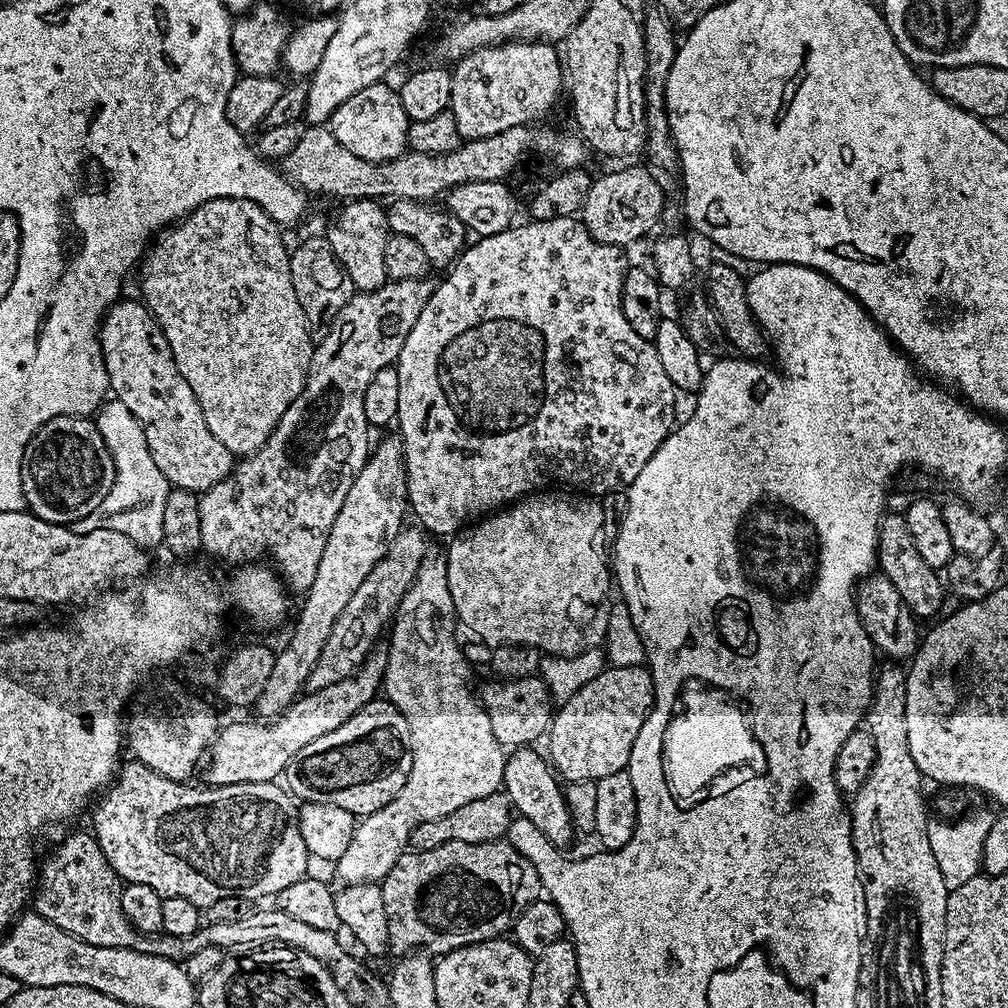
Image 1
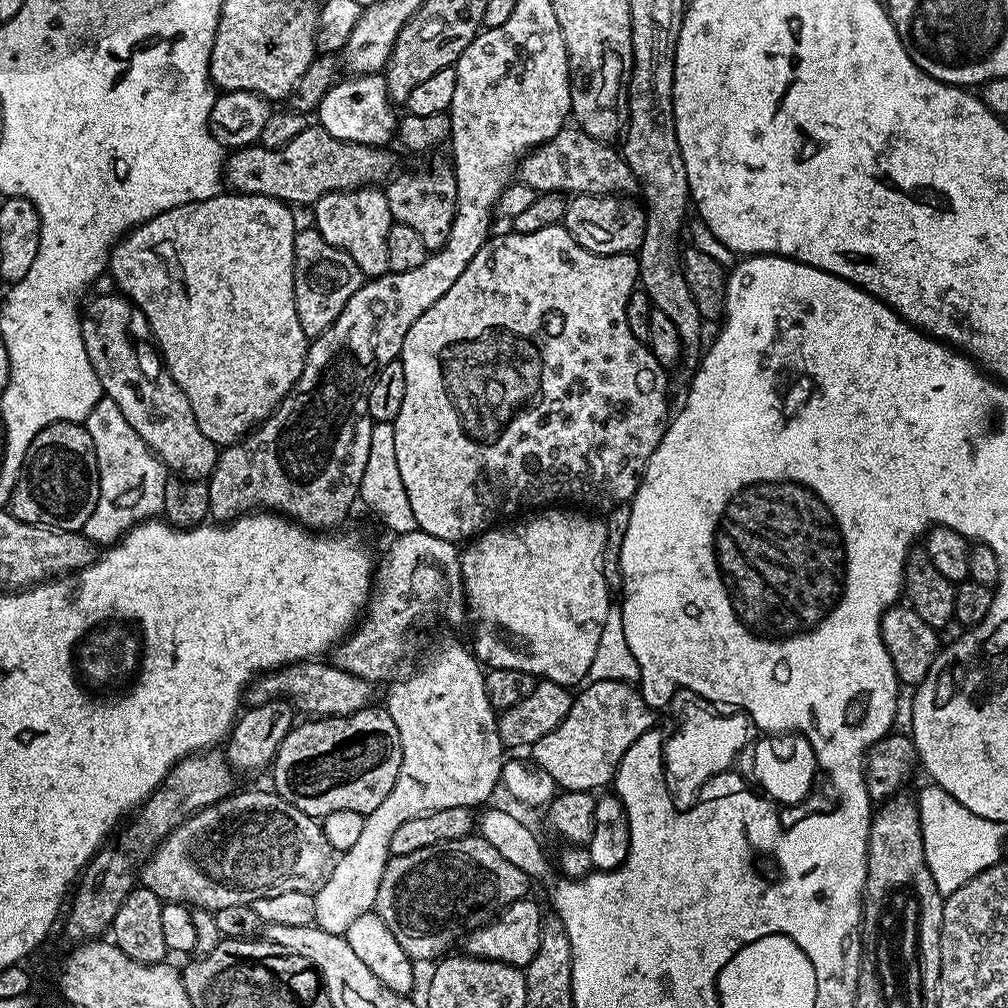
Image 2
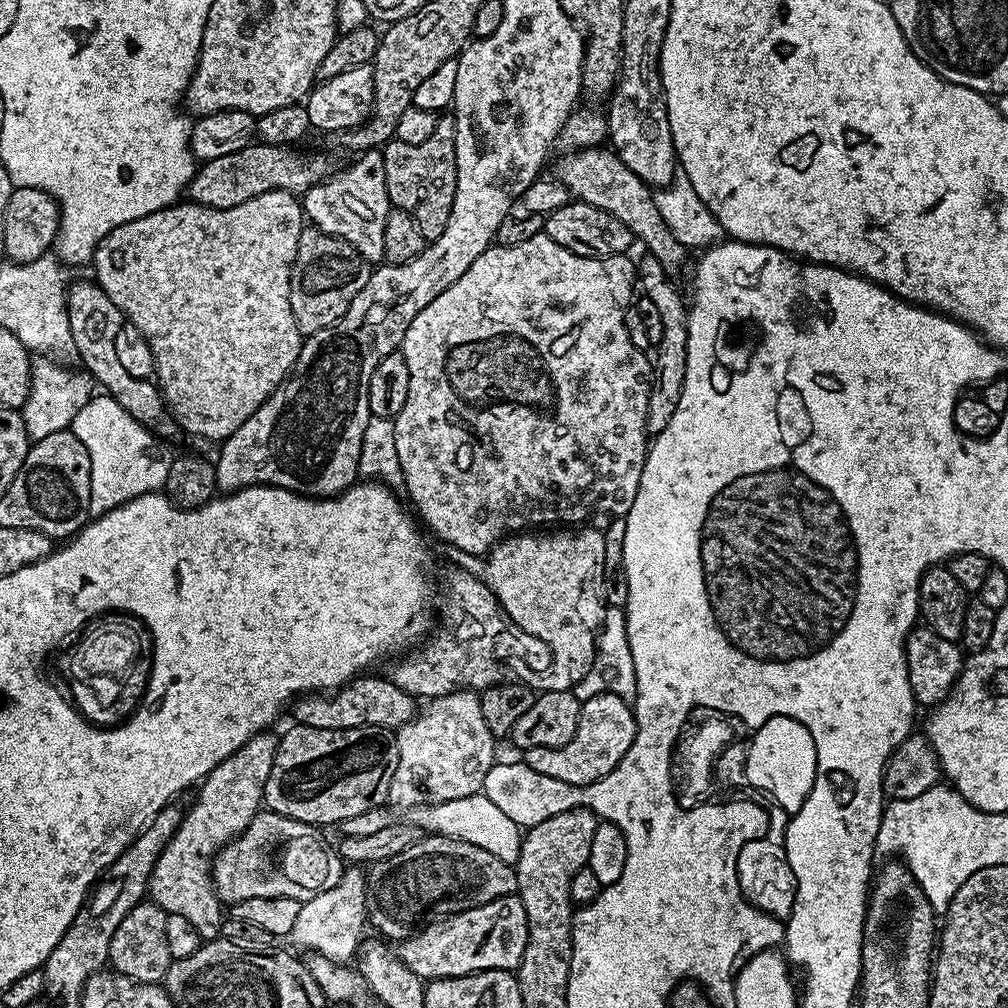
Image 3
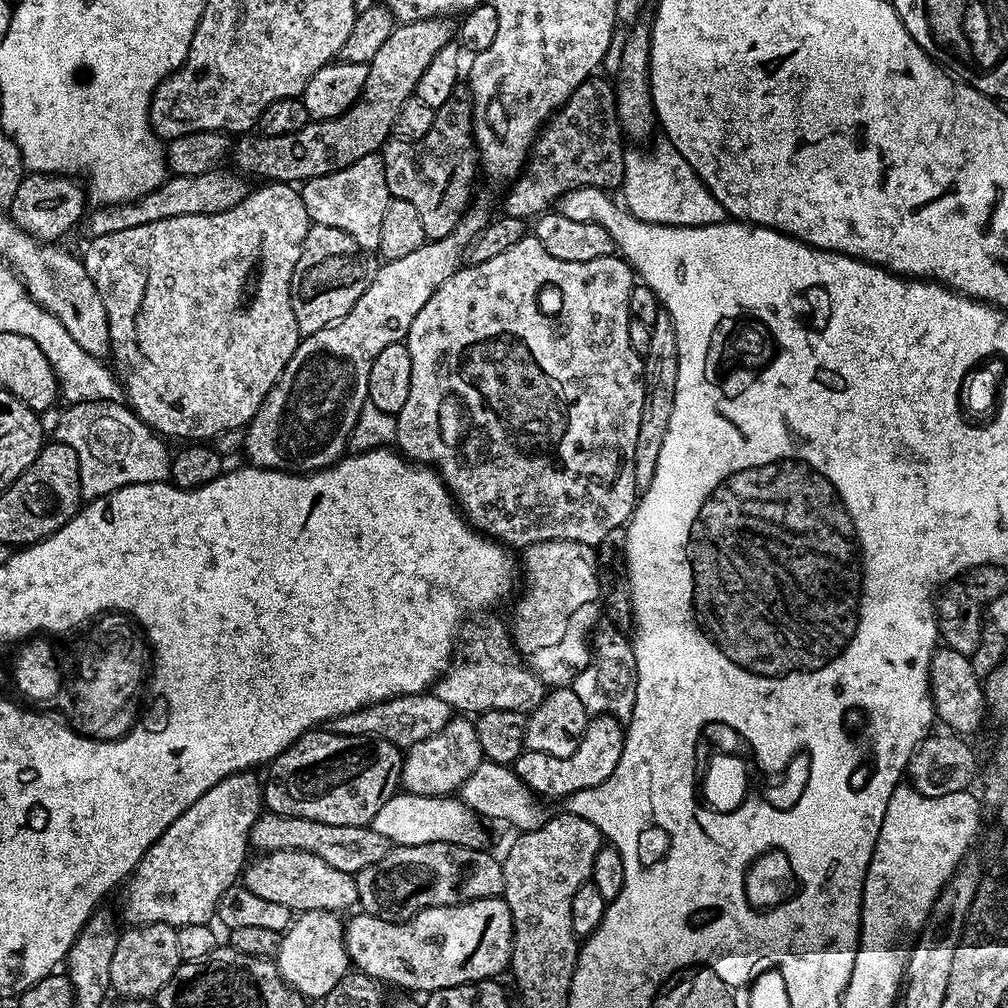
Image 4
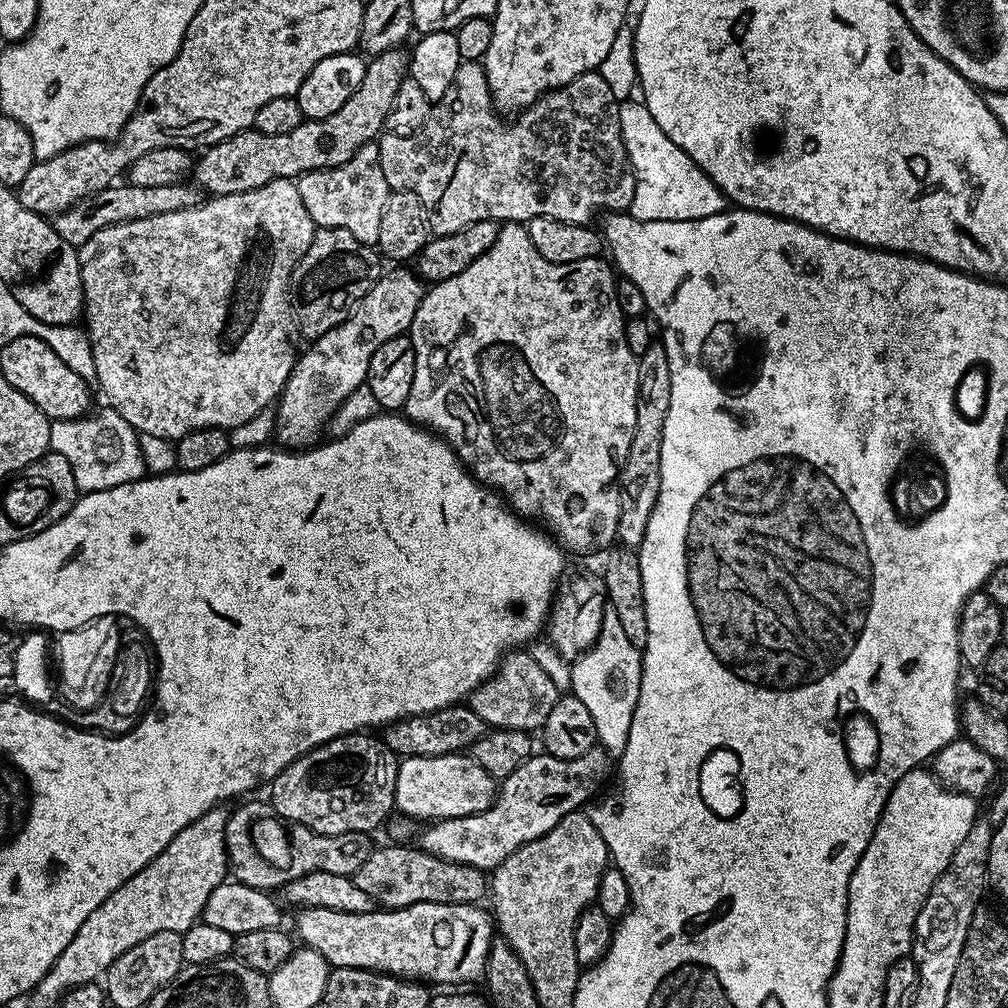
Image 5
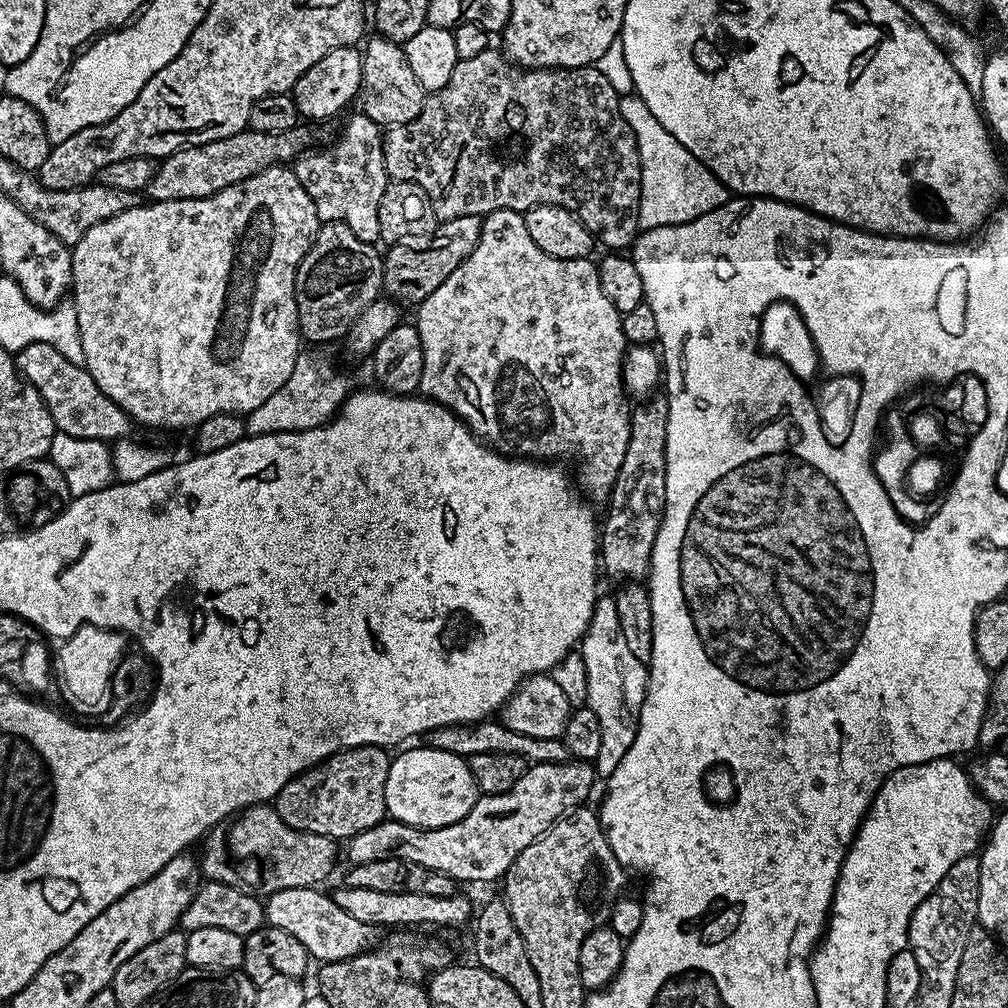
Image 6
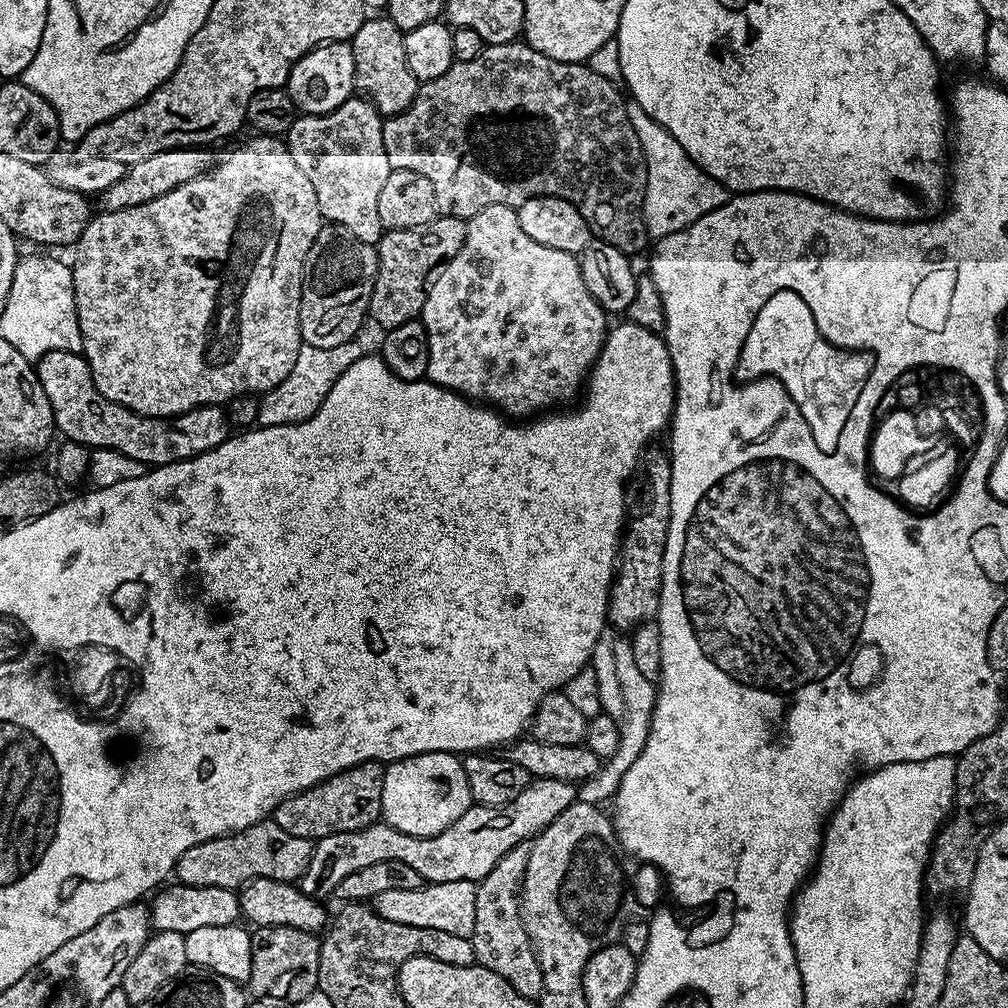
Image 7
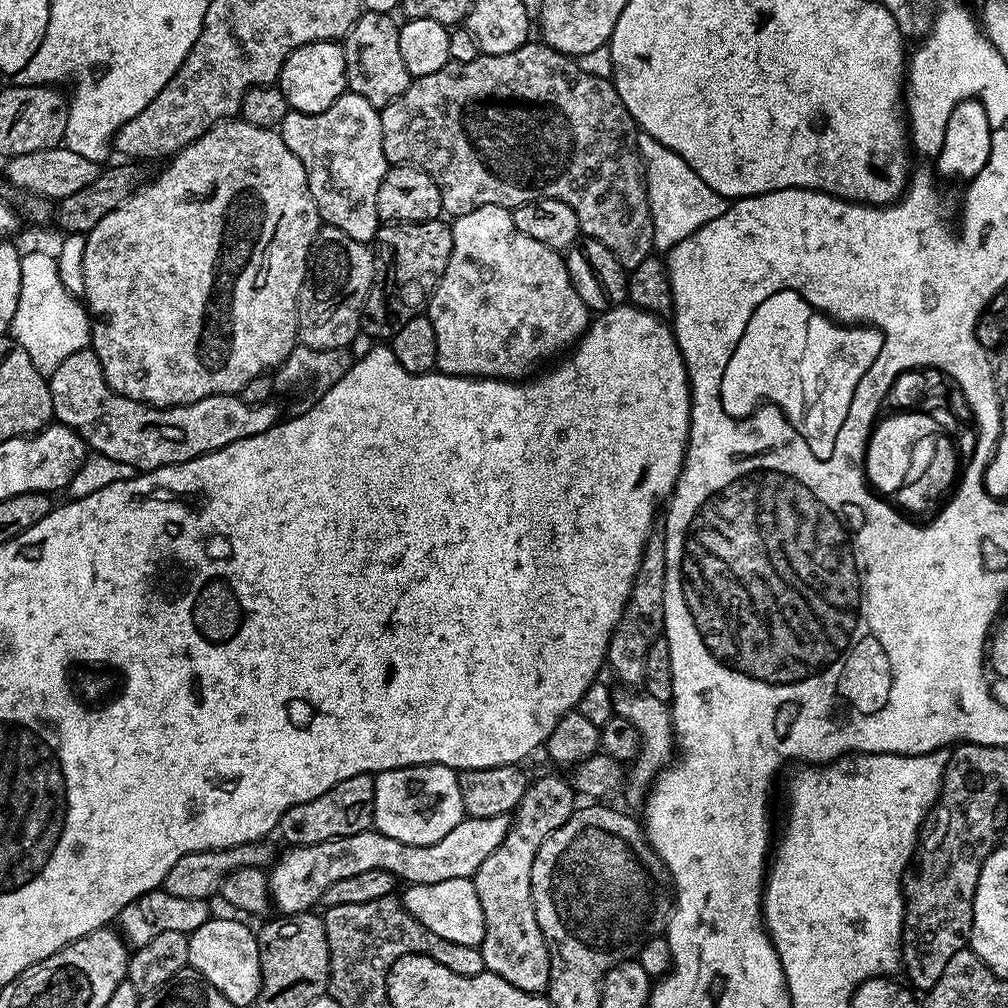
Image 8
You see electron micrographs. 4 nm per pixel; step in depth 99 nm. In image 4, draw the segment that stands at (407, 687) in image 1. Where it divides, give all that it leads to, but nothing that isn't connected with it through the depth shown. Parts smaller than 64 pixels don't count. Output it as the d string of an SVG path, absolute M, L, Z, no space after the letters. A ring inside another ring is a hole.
M468 718L451 719L438 734L407 749L403 757L400 782L403 791L412 792L415 796L447 797L455 793L466 782L466 778L470 778L470 774L478 770L480 764L485 763L482 746L478 746L476 725ZM310 910L299 913L280 937L280 948L274 957L276 969L293 991L309 1001L323 1001L324 996L330 994L330 990L334 990L334 986L338 986L341 978L350 971L344 926L345 921L335 912Z

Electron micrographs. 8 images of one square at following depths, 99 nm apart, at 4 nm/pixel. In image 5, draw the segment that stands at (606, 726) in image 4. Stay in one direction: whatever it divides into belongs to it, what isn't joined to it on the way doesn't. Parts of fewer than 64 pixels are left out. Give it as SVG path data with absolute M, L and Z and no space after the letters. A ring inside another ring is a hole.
M599 746L582 754L582 758L569 760L559 760L547 754L533 754L526 762L522 762L522 766L518 766L518 770L514 770L514 774L510 774L503 780L496 793L496 801L489 808L476 812L473 816L459 816L429 823L425 827L428 829L418 840L419 847L450 862L474 866L481 870L494 869L503 860L510 858L510 854L514 854L514 850L518 850L526 842L534 842L534 838L554 830L554 826L558 826L558 822L562 822L566 814L583 809L597 795L595 792L603 786L604 779L608 776L608 763L610 763L608 753Z

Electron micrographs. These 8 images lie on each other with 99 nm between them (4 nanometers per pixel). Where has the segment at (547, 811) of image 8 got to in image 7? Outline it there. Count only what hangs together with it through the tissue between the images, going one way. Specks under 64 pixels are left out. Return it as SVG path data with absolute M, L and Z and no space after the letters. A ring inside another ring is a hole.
M528 842L514 846L498 860L498 866L494 866L486 878L479 880L474 902L474 930L470 939L476 963L506 978L506 982L510 982L518 994L539 1001L544 992L542 966L532 948L532 939L526 932L520 913L520 886L524 883L526 862L530 858L531 849L532 845Z

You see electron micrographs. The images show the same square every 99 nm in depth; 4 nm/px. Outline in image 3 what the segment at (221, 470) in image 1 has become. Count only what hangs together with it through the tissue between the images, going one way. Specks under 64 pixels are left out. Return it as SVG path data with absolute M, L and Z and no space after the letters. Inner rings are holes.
M73 283L68 290L68 314L79 363L85 364L83 367L87 375L91 376L99 387L101 384L104 387L101 389L107 395L116 399L122 409L128 411L147 429L173 427L173 417L159 387L151 379L139 380L138 377L132 376L131 370L124 365L124 360L120 357L120 327L126 324L126 317L118 310L118 306L114 306L114 302L110 302L99 284Z

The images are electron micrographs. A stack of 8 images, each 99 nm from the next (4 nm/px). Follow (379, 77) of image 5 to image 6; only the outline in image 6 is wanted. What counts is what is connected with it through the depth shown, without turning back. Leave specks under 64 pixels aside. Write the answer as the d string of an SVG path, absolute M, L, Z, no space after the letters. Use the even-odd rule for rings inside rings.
M304 127L291 128L286 130L286 134L262 134L245 130L238 134L230 134L230 138L218 138L214 142L180 148L157 163L154 178L150 178L146 189L147 199L155 202L206 198L226 190L226 186L258 174L264 168L287 165L313 147L312 132Z

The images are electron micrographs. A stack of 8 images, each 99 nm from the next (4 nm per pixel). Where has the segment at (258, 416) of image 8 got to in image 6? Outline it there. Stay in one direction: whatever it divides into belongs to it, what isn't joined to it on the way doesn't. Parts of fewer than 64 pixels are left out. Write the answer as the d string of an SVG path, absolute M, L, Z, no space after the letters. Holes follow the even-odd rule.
M34 342L21 348L15 353L14 359L20 375L36 387L38 394L42 394L56 423L57 432L65 432L74 438L105 442L115 442L133 435L133 421L113 400L106 398L102 390L98 390L98 382L90 378L83 364L70 362L46 342Z

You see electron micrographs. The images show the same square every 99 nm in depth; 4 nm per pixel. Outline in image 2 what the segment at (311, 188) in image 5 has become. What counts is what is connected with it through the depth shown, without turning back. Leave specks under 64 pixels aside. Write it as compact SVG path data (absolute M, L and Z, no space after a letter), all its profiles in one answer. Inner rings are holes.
M376 186L355 188L349 192L328 192L318 198L314 205L314 227L316 231L330 242L330 246L338 246L338 250L346 250L354 262L358 262L358 270L366 278L386 276L389 273L386 262L386 234L390 234L390 226L394 223L388 205L387 191Z

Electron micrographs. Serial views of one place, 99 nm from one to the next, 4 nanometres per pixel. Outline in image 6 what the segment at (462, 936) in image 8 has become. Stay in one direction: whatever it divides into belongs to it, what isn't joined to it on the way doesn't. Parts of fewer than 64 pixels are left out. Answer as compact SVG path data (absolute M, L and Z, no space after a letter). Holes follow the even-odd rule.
M359 886L337 887L334 898L350 918L358 918L358 922L366 922L366 926L374 926L377 930L412 930L415 924L441 924L444 928L456 928L459 924L467 925L474 916L474 904L463 894L434 898L434 894L425 892L387 892L386 890L362 890Z

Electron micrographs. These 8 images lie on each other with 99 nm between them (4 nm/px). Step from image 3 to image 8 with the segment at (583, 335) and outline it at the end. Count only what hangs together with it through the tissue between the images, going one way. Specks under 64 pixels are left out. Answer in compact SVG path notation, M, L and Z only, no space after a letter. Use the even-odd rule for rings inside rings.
M501 204L482 206L478 210L470 210L470 214L455 217L451 221L450 227L452 229L450 262L446 266L438 286L432 291L426 309L428 321L434 326L434 342L438 342L436 368L439 371L451 376L479 376L494 380L520 382L531 377L541 367L539 364L543 360L548 360L551 356L557 355L556 357L559 357L561 354L567 353L575 345L576 341L587 332L590 323L590 309L584 304L582 298L578 296L578 291L571 284L565 257L557 249L546 246L542 242L537 242L535 238L526 238L526 234L522 234L522 230L518 230L518 226L514 226L514 218L509 209L503 208Z

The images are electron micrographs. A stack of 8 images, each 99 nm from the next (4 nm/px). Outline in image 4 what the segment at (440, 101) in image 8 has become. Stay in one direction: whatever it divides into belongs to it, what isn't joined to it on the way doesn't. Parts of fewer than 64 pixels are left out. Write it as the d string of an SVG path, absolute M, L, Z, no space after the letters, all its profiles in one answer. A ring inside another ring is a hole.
M596 79L583 80L578 86L578 90L574 90L574 94L570 94L566 103L540 129L539 136L532 143L528 161L521 168L519 176L511 181L509 188L512 189L509 190L508 197L504 200L503 208L507 215L535 218L549 211L560 197L575 188L613 190L612 188L619 189L623 185L626 144L622 139L620 121L616 119L616 93L609 81L607 84L604 80ZM453 94L441 108L436 109L434 126L430 126L429 132L422 134L422 138L392 138L382 149L389 197L410 202L418 209L422 230L429 241L446 238L446 234L450 234L454 226L458 226L458 222L473 203L472 183L476 180L476 172L478 176L478 153L472 138L472 102L471 99L461 96Z

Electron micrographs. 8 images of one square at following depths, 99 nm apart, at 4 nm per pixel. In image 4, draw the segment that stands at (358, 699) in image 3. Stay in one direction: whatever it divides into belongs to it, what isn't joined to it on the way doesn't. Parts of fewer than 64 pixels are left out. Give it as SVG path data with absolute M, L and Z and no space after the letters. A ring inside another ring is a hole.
M435 692L418 695L400 695L380 703L370 704L350 714L336 716L328 723L328 730L346 737L374 736L390 741L401 750L407 750L433 737L453 719L454 710Z

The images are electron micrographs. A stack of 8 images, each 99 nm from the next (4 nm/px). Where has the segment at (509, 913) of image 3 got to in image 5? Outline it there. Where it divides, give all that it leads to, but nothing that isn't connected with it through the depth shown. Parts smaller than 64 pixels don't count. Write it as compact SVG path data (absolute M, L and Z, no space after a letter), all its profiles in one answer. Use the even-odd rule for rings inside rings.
M418 902L414 906L406 906L405 908L385 908L383 910L373 910L371 912L363 912L362 914L350 914L346 910L326 910L325 908L301 908L295 914L296 916L296 932L300 935L299 943L305 948L312 948L318 954L322 954L322 958L326 958L326 962L332 968L361 968L362 970L370 970L371 972L385 972L388 976L398 976L405 980L413 982L427 982L432 984L448 984L444 986L472 986L475 980L479 981L486 970L486 958L492 949L494 939L494 916L487 907L475 904L439 904L438 902Z

